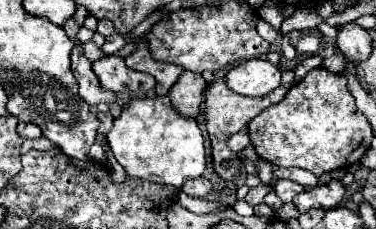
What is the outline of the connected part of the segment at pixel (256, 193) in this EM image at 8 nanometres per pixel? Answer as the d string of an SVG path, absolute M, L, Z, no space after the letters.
M260 184L260 186L256 186L256 188L250 188L244 200L246 200L250 206L256 206L256 204L262 204L262 202L264 202L264 196L266 196L268 192L270 192L270 190L268 190L264 184Z

